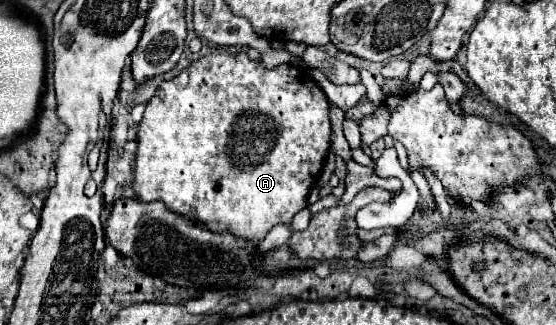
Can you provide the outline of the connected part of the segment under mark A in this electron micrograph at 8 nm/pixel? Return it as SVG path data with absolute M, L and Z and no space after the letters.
M245 52L241 54L207 54L199 58L197 62L189 64L185 70L181 70L179 76L161 82L161 86L155 90L155 96L147 102L143 120L139 122L137 132L137 152L135 152L135 168L133 168L133 182L131 188L141 202L163 202L167 210L189 218L195 224L207 226L211 232L217 234L231 234L243 240L253 242L255 246L265 238L265 234L277 226L277 224L289 224L291 218L307 206L307 194L309 188L319 174L323 160L329 152L329 134L331 134L331 118L329 118L329 100L319 88L319 84L309 76L309 72L281 64L273 70L263 70L257 60L249 60Z

